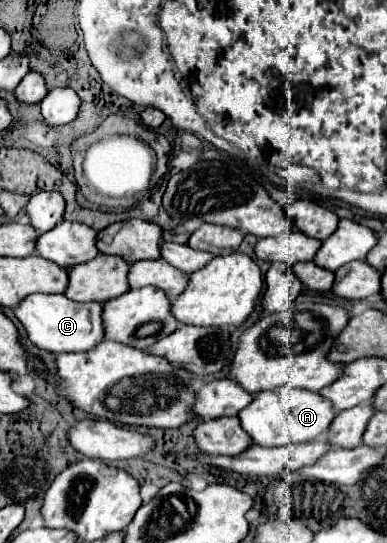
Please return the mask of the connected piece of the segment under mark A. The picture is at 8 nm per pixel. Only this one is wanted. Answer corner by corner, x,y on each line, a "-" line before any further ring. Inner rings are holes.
283,386
255,394
253,402
239,412
239,422
241,428
251,436
255,446
289,446
323,438
333,416
335,412
331,408
331,402
319,398
319,392

